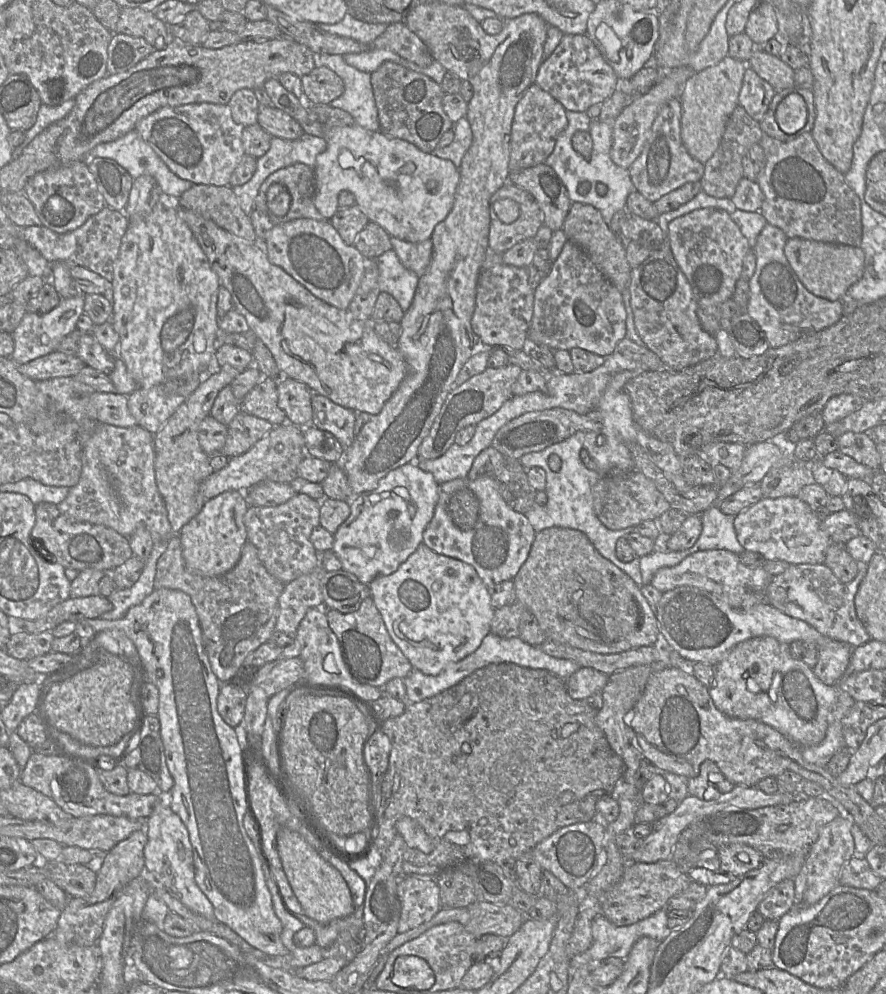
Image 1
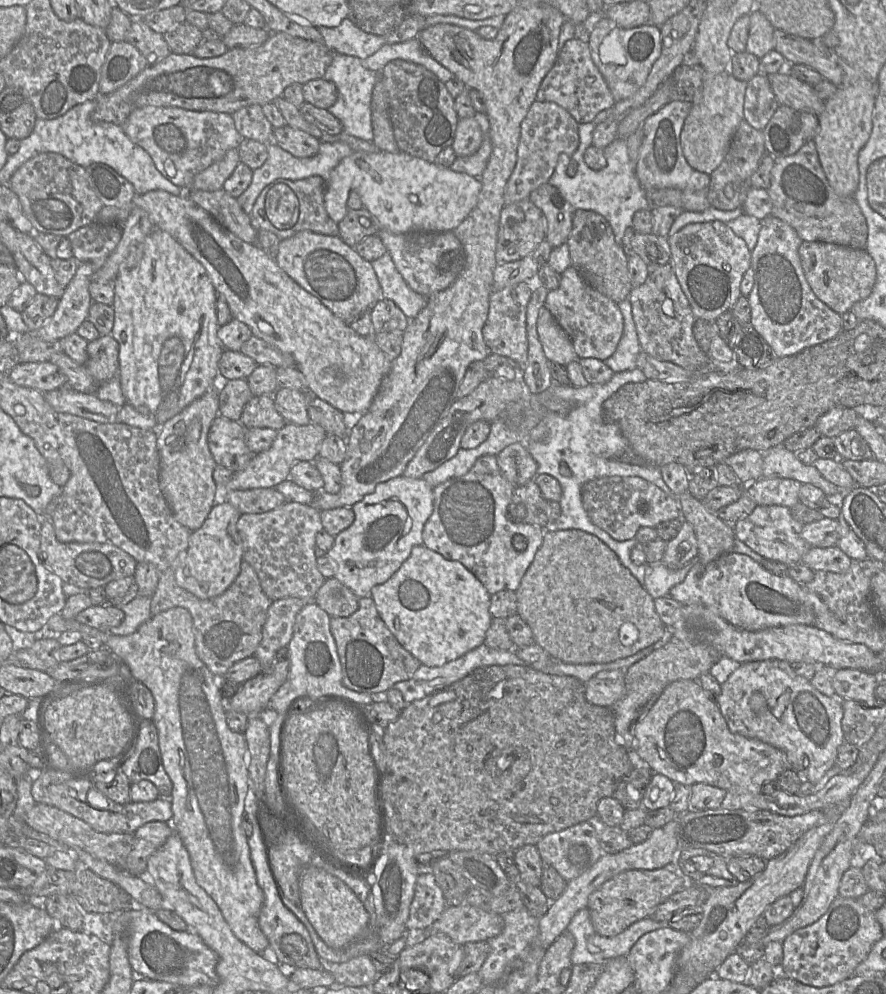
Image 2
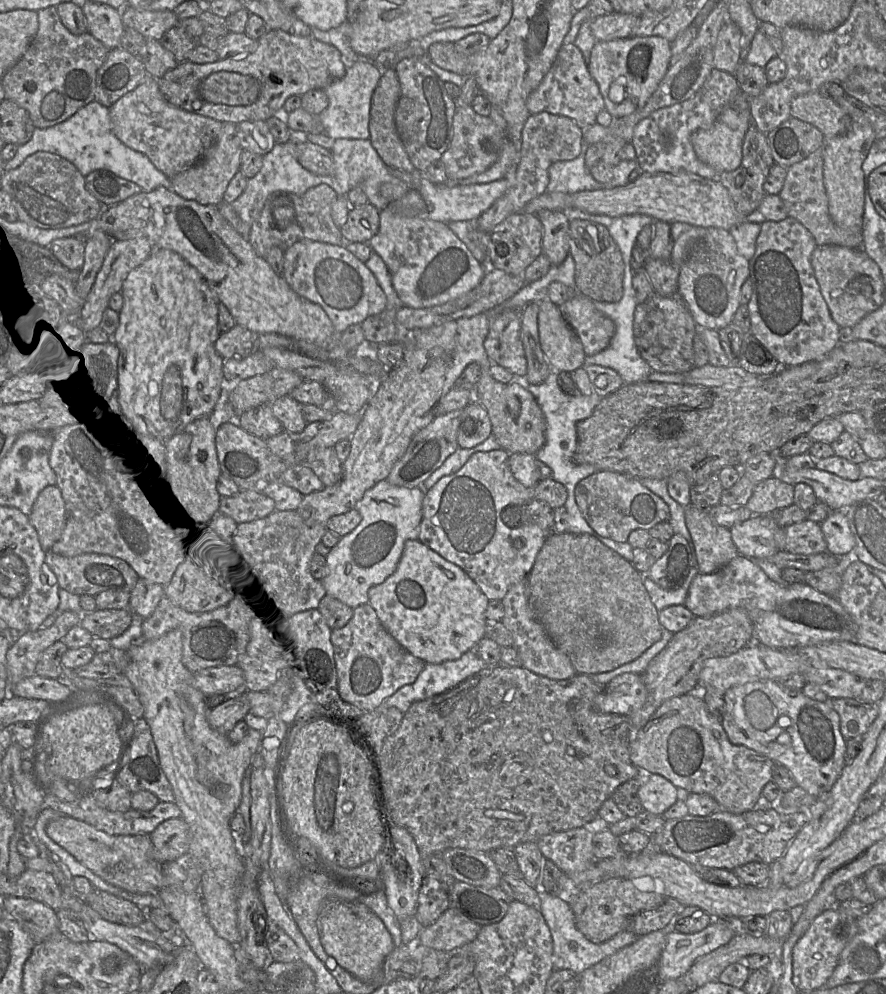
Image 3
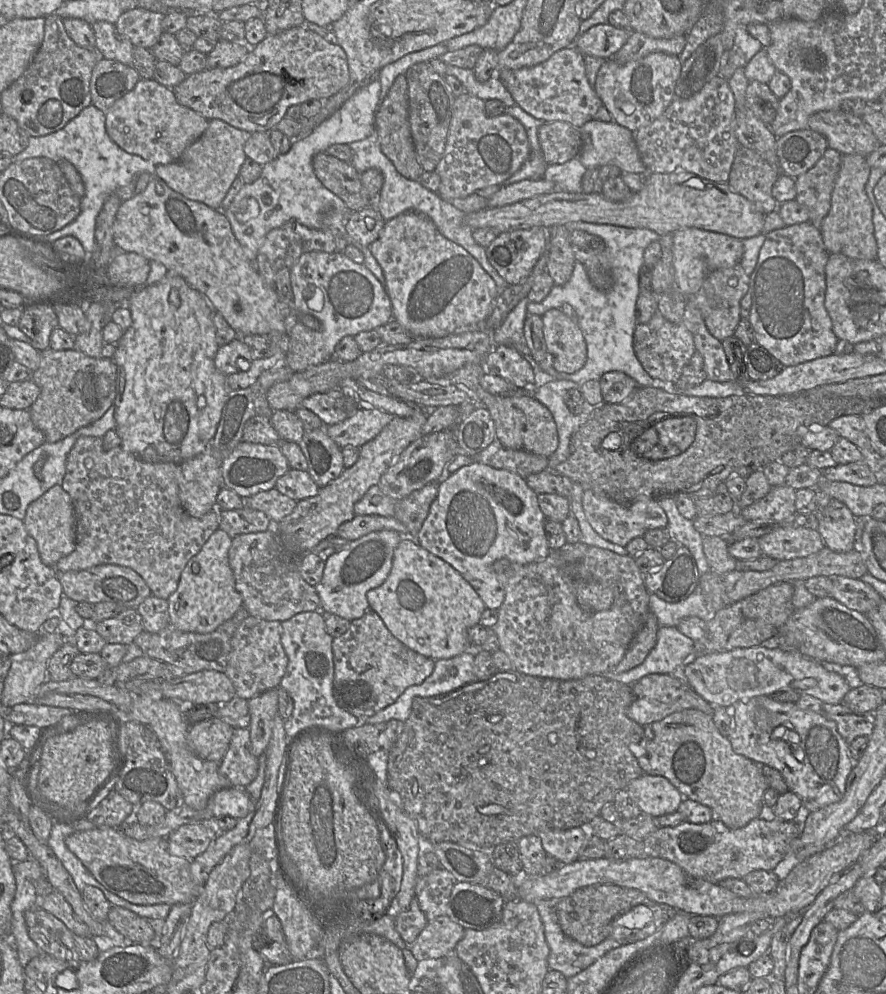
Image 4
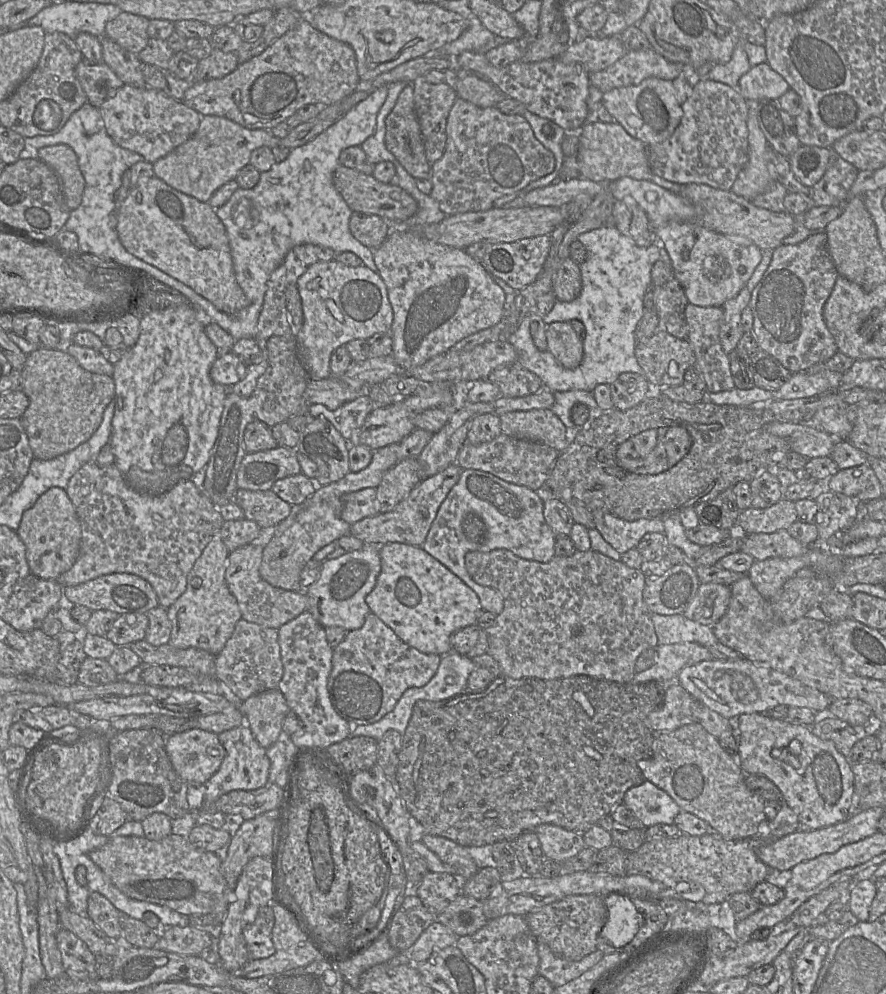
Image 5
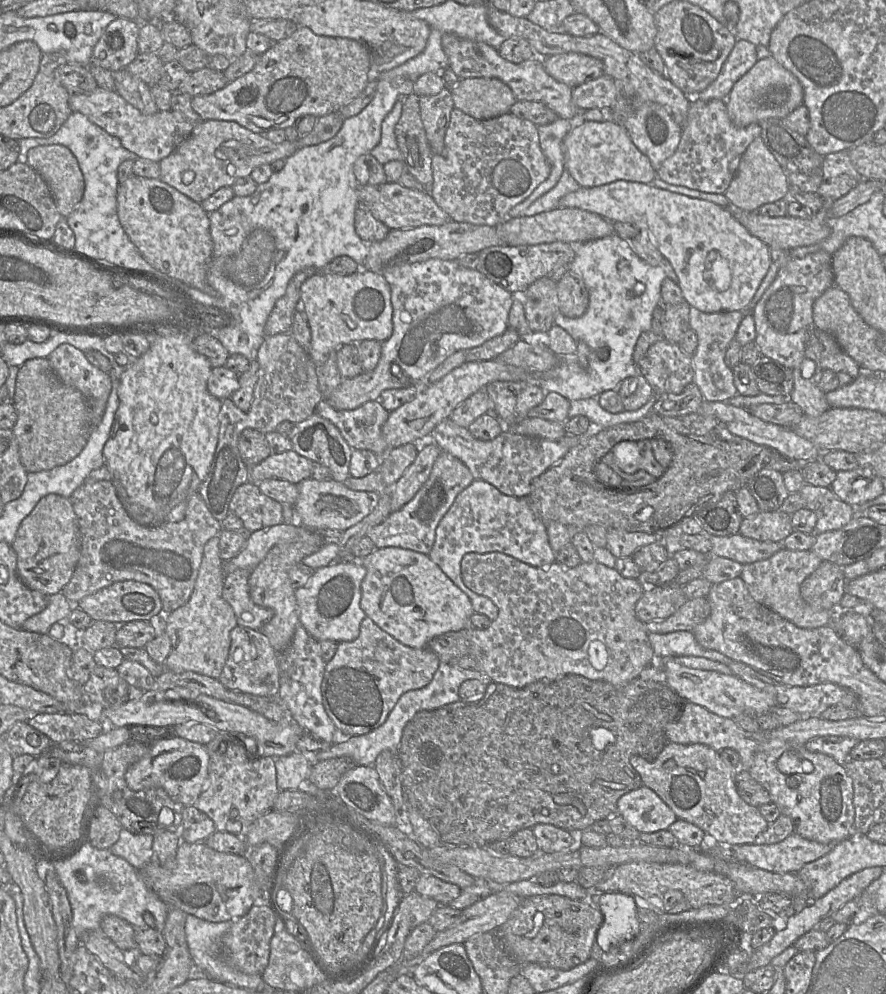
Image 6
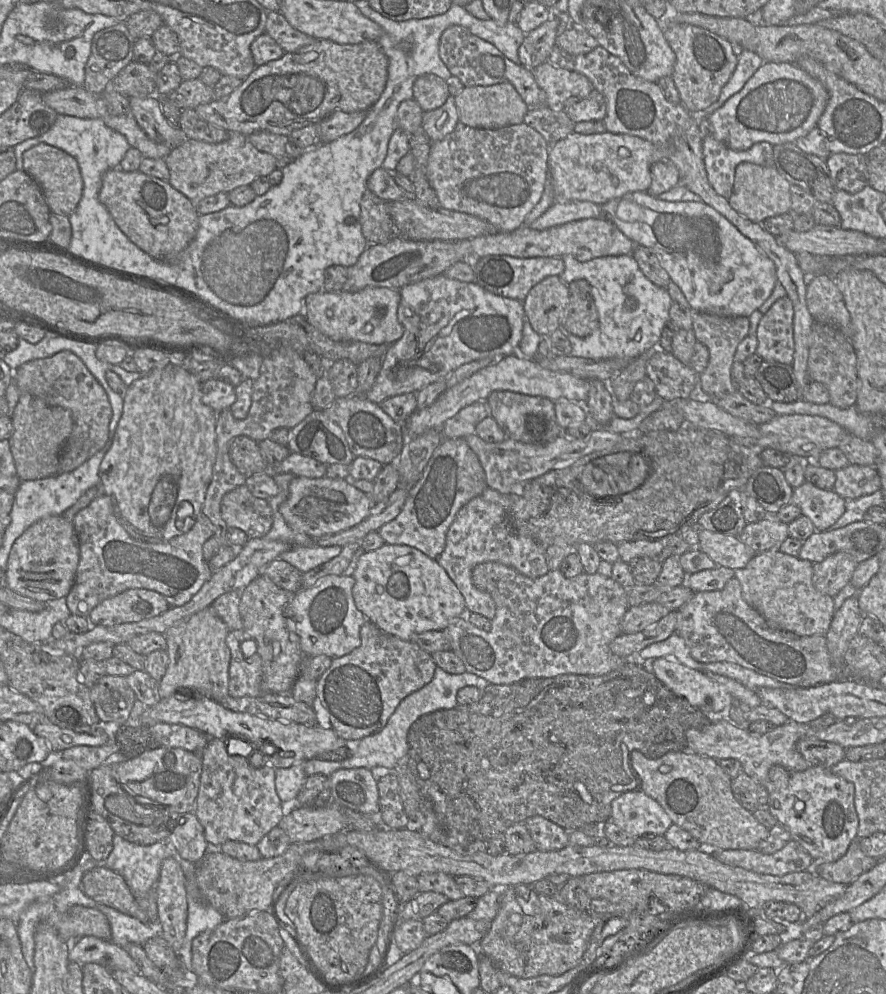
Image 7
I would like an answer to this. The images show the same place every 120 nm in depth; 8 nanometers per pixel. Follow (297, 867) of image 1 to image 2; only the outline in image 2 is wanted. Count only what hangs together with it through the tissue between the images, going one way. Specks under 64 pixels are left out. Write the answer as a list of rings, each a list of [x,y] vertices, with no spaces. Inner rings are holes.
[[[315,866],[303,869],[300,879],[300,905],[310,924],[333,949],[341,949],[357,939],[368,927],[369,913],[353,891],[338,877]]]

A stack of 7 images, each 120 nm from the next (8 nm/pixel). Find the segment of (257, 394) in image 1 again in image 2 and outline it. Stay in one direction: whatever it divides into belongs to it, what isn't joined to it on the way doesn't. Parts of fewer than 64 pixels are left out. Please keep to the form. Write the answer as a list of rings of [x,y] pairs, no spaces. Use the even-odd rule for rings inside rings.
[[[273,395],[252,397],[244,406],[241,418],[242,425],[248,428],[272,428],[280,430],[287,423],[276,410]]]

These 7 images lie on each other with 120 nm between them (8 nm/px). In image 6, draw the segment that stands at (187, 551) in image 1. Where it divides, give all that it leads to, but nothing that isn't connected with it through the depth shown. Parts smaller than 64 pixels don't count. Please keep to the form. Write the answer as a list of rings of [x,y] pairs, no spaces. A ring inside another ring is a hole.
[[[219,535],[213,536],[204,546],[203,557],[191,597],[183,606],[164,615],[164,631],[171,640],[171,651],[165,669],[181,673],[196,672],[218,679],[230,648],[230,634],[237,626],[232,607],[222,596],[224,562],[219,556]]]

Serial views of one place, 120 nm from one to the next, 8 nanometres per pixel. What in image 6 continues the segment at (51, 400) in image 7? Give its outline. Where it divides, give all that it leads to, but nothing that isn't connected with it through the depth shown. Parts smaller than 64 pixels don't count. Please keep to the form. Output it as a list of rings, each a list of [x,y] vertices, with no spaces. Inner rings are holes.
[[[61,344],[47,357],[58,378],[79,390],[87,401],[92,427],[101,421],[111,392],[111,376],[92,365],[84,352]]]

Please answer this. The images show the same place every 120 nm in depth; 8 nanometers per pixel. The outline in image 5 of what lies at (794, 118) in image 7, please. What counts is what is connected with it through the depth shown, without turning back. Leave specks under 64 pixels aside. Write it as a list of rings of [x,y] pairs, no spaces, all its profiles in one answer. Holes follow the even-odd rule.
[[[767,62],[751,66],[738,82],[738,92],[748,102],[759,99],[777,101],[789,89],[789,84]]]

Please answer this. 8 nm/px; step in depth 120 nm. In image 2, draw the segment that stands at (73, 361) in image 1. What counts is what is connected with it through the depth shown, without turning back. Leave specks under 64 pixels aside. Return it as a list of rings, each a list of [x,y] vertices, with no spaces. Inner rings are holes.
[[[52,362],[18,363],[9,372],[16,385],[38,390],[42,393],[67,385],[67,378]]]

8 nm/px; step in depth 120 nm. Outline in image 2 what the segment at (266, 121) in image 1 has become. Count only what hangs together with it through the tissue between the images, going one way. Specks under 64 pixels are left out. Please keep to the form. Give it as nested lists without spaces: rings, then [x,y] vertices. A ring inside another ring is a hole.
[[[273,127],[273,142],[297,158],[309,158],[318,153],[321,141],[308,133],[291,127]]]

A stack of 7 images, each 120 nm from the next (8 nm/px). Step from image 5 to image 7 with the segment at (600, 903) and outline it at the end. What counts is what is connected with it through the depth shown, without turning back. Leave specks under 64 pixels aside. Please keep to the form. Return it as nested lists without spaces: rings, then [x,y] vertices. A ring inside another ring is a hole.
[[[533,885],[501,888],[501,900],[488,933],[476,946],[499,971],[519,978],[559,976],[576,967],[597,925],[597,915],[583,913],[558,898],[537,893]]]

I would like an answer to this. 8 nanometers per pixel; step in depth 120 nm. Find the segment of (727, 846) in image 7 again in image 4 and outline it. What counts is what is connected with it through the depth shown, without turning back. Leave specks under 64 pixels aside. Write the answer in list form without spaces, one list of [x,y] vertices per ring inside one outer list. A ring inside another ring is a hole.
[[[687,709],[670,714],[643,728],[644,736],[641,742],[629,746],[643,774],[666,778],[685,798],[709,807],[713,818],[721,821],[729,829],[742,828],[753,819],[764,816],[763,796],[769,785],[761,765],[735,754],[729,740],[721,735],[710,715],[699,710]]]

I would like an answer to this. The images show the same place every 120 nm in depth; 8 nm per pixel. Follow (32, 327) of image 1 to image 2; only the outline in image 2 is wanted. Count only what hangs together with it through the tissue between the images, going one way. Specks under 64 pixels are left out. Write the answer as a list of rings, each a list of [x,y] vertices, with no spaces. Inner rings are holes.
[[[81,262],[75,276],[65,288],[54,314],[39,329],[29,333],[46,342],[60,340],[75,333],[87,319],[93,301],[89,293],[89,284],[94,273],[91,263]]]

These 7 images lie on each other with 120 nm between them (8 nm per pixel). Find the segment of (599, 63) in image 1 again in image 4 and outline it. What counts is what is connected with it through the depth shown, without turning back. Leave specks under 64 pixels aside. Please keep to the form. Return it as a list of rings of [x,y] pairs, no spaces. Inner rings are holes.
[[[574,45],[555,52],[548,60],[532,67],[501,69],[499,79],[513,97],[515,105],[545,122],[563,121],[580,129],[593,120],[603,106],[588,82],[584,55]]]

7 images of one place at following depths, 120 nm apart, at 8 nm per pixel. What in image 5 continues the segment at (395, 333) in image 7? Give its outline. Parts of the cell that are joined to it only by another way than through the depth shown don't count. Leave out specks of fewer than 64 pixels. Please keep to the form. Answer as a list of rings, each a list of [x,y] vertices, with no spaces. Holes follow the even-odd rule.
[[[335,259],[319,261],[302,274],[296,283],[303,311],[303,326],[295,336],[297,350],[310,379],[331,377],[331,354],[340,346],[345,346],[354,339],[369,339],[381,332],[391,331],[393,310],[388,299],[386,285],[380,275],[365,265],[347,266]]]

